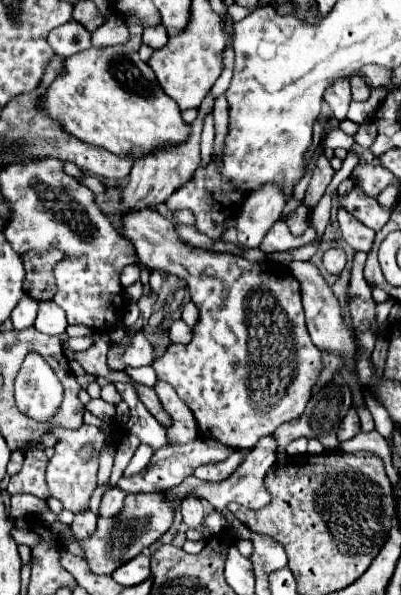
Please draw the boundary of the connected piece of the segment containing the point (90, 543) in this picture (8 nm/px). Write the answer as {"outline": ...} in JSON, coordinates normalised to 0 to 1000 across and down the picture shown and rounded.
{"outline":[[[364,829],[364,832],[319,832],[309,859],[284,872],[244,872],[239,896],[200,909],[214,943],[234,963],[264,963],[274,966],[304,943],[324,943],[324,936],[339,936],[359,919],[379,916],[389,906],[399,906],[404,896],[414,896],[429,882],[434,855],[429,855],[429,835],[419,829]]]}

